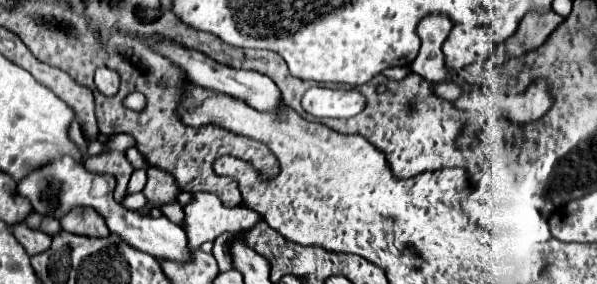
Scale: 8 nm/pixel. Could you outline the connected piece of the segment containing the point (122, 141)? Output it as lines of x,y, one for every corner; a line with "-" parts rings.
111,134
109,140
105,142
105,150
97,156
89,156
83,166
89,172
95,174
113,174
117,178
117,188
115,188
115,200
125,198
125,188
131,176
131,164
125,156
125,152
135,146
135,140
129,134

